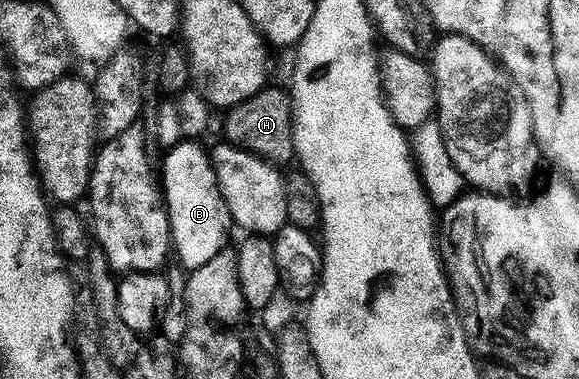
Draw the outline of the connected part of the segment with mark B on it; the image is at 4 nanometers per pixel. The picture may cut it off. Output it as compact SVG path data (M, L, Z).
M183 141L164 155L164 179L162 175L163 196L166 198L171 227L174 255L188 266L189 272L197 271L206 261L218 257L228 246L228 230L233 230L234 224L231 214L228 212L225 194L220 190L218 177L212 166L212 156L207 150L200 148L196 141Z

